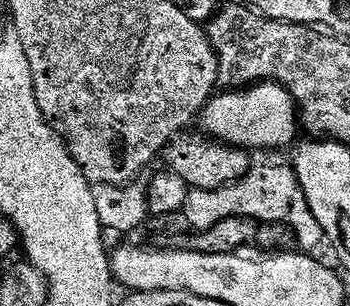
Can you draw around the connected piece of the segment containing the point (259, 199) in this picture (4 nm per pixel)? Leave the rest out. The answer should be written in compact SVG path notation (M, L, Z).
M260 165L248 170L241 181L235 181L221 189L189 189L188 198L182 210L193 230L201 231L222 223L231 217L249 217L259 223L268 225L289 225L301 250L316 251L326 238L318 219L310 211L306 203L306 195L296 178L296 170L288 165Z

